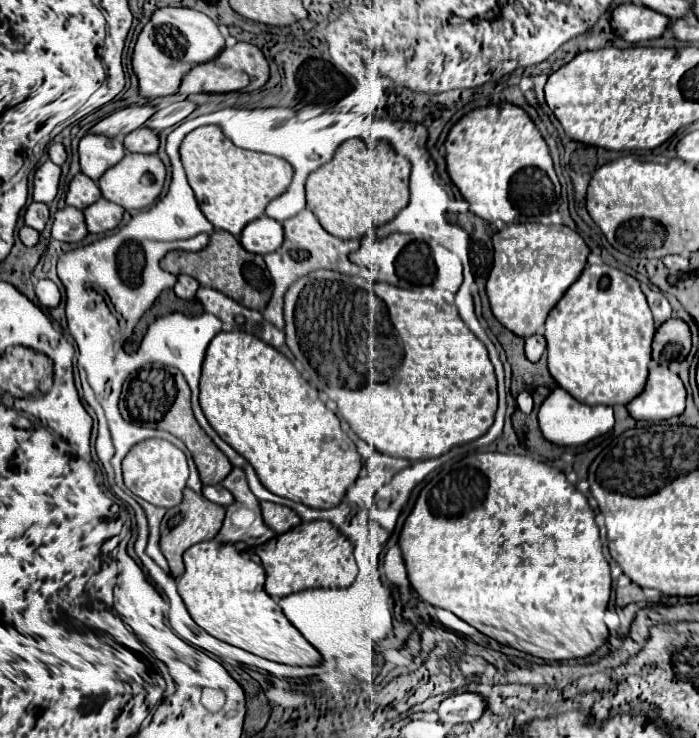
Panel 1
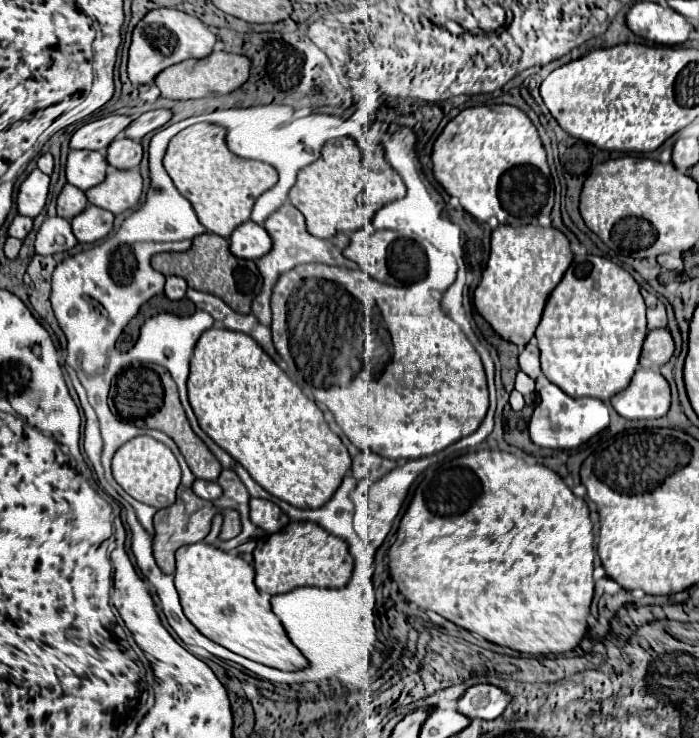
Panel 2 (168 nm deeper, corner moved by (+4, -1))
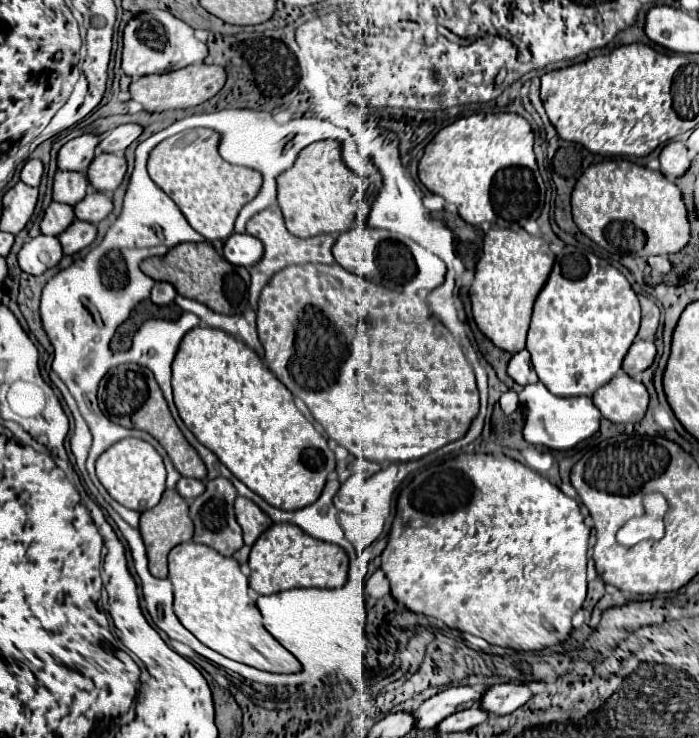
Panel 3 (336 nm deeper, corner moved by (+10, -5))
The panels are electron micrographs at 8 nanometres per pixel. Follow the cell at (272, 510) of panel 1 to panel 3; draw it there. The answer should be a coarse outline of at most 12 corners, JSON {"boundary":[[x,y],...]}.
{"boundary":[[237,497],[235,515],[245,545],[273,523],[251,499]]}

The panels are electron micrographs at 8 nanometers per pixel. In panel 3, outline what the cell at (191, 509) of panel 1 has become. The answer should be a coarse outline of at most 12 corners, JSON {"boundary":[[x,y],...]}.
{"boundary":[[167,489],[141,513],[139,531],[153,577],[167,577],[167,553],[191,541],[189,505]]}

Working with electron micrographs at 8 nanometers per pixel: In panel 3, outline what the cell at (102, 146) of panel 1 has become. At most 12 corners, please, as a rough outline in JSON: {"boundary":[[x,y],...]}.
{"boundary":[[57,171],[53,201],[73,207],[85,197],[83,173]]}

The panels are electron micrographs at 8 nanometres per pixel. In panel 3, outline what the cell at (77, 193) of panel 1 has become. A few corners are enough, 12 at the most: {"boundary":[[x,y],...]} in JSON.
{"boundary":[[53,201],[41,233],[57,237],[75,219],[73,207]]}

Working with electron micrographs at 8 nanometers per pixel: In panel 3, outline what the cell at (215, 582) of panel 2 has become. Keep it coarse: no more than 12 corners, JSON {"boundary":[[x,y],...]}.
{"boundary":[[169,553],[175,615],[203,645],[261,671],[301,671],[265,631],[233,557]]}

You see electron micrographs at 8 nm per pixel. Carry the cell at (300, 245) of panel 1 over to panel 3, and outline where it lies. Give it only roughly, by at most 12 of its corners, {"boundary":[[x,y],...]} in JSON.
{"boundary":[[277,203],[247,221],[265,247],[251,267],[249,303],[277,271],[299,263],[335,263],[335,237],[299,239]]}

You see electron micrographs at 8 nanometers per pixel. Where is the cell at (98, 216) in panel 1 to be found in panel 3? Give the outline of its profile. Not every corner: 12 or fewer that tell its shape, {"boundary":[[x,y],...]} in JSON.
{"boundary":[[73,221],[59,235],[63,255],[73,255],[93,243],[97,227]]}

